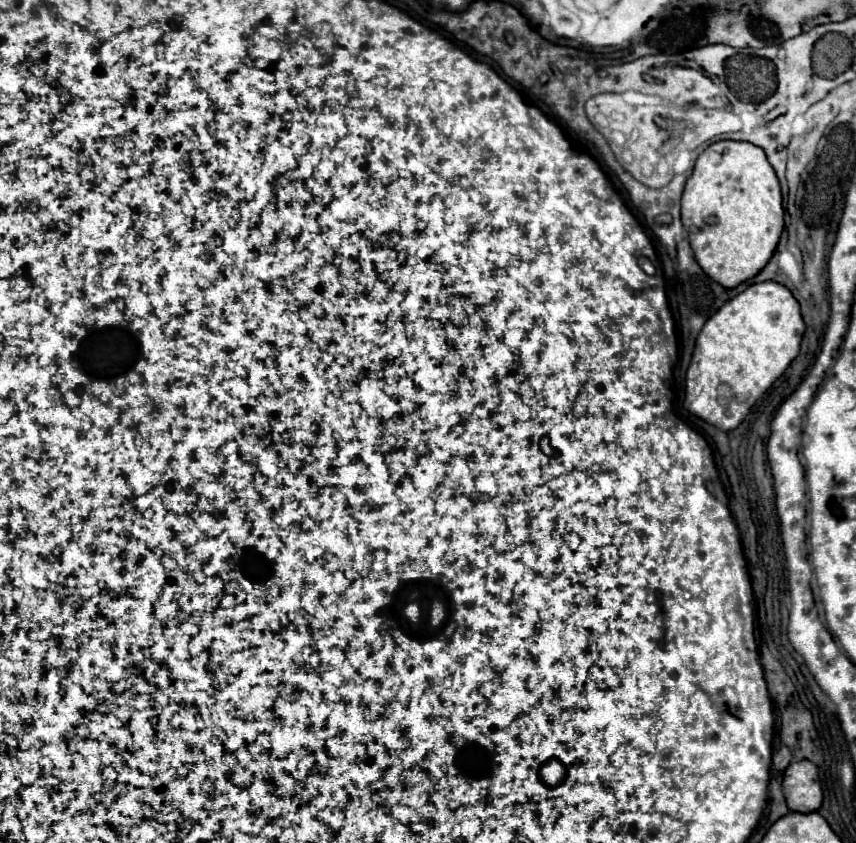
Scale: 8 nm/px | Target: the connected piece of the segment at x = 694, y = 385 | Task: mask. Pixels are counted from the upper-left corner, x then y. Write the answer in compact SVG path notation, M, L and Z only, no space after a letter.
M776 281L750 285L740 295L730 299L724 307L720 307L702 327L686 373L684 407L692 415L704 419L706 423L722 431L736 429L742 423L742 419L748 415L756 399L784 373L784 369L798 355L802 333L804 333L804 321L800 315L800 305L784 285Z

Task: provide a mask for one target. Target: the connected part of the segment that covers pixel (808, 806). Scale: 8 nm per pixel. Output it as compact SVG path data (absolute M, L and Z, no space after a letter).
M794 761L784 771L782 791L790 811L812 813L822 805L822 785L818 767L812 761Z

